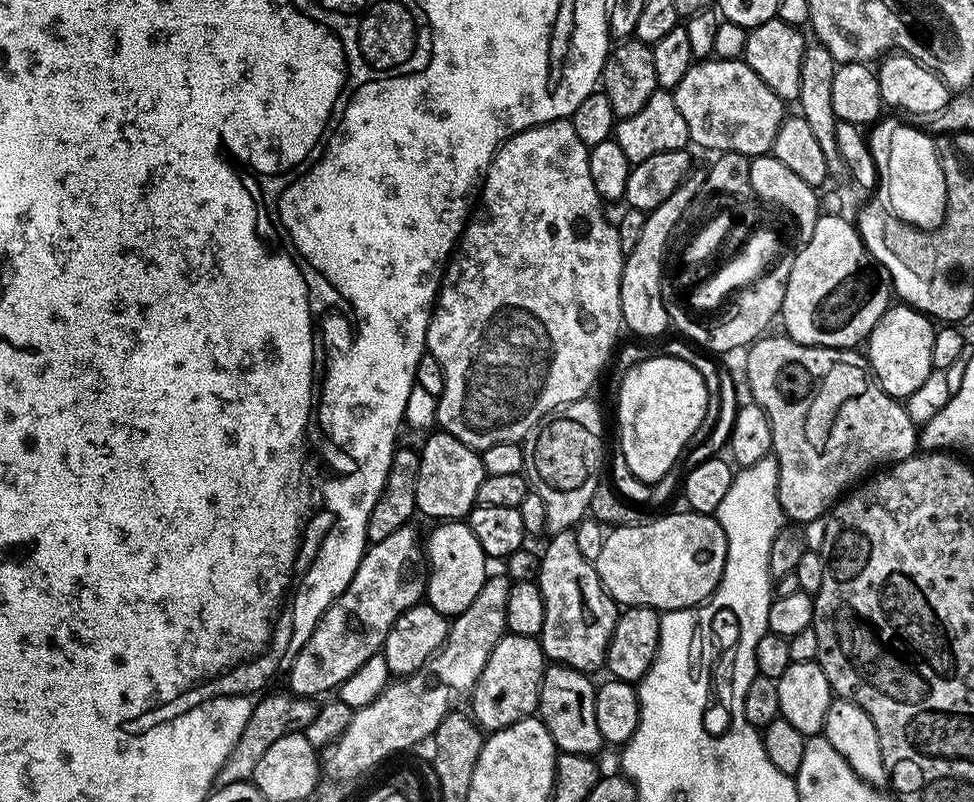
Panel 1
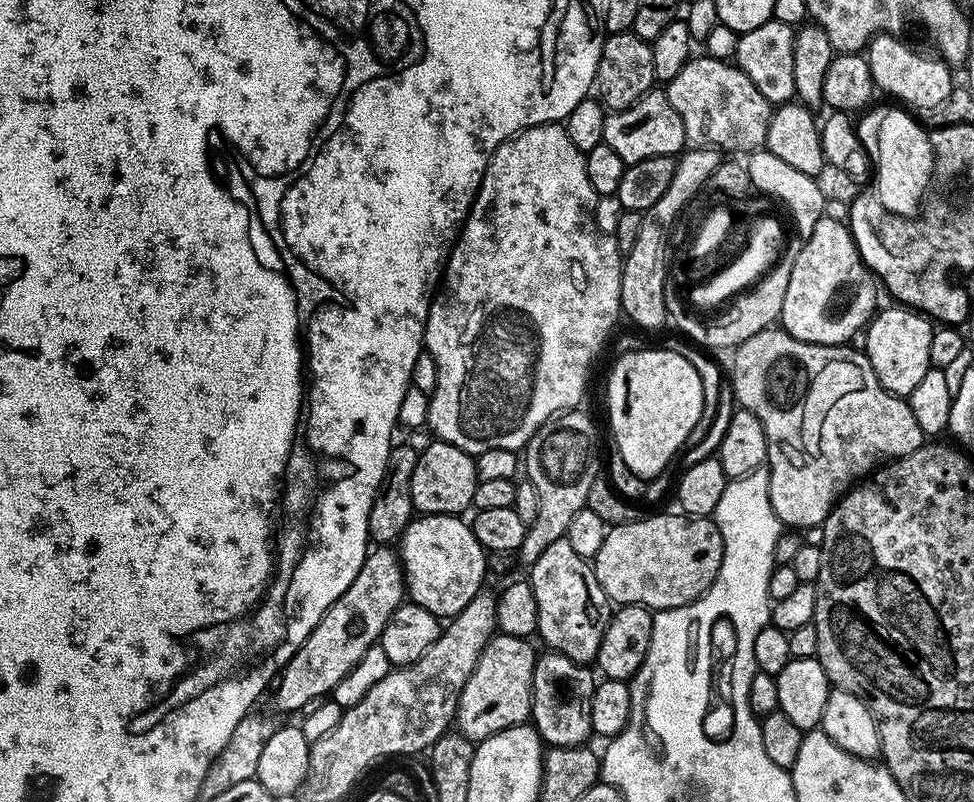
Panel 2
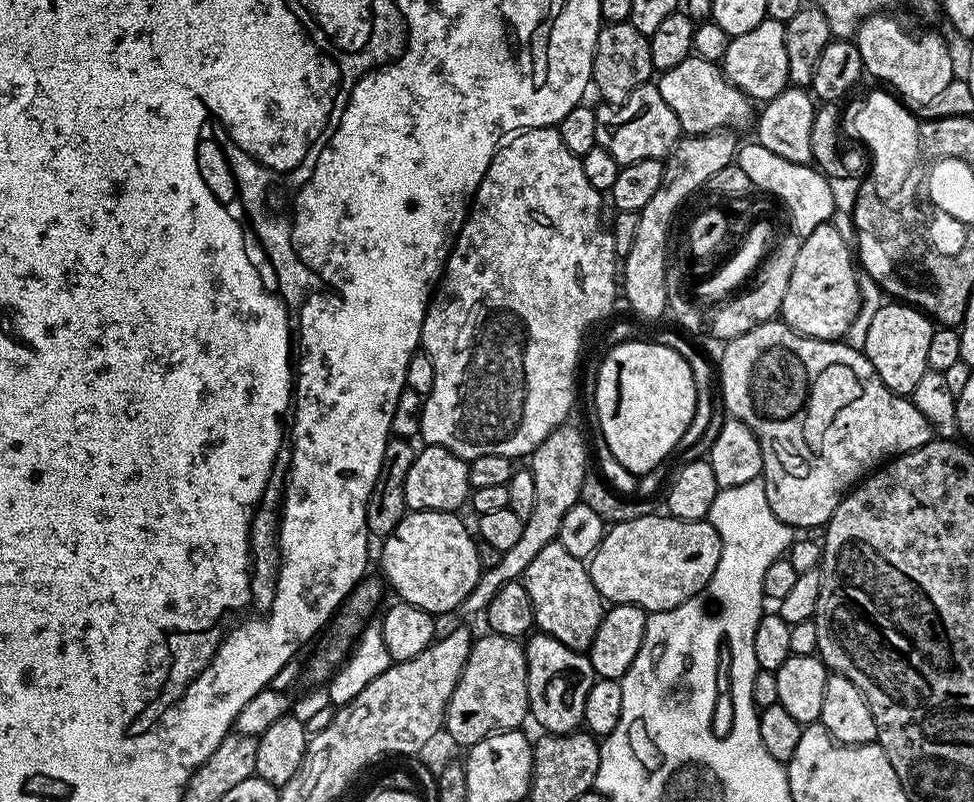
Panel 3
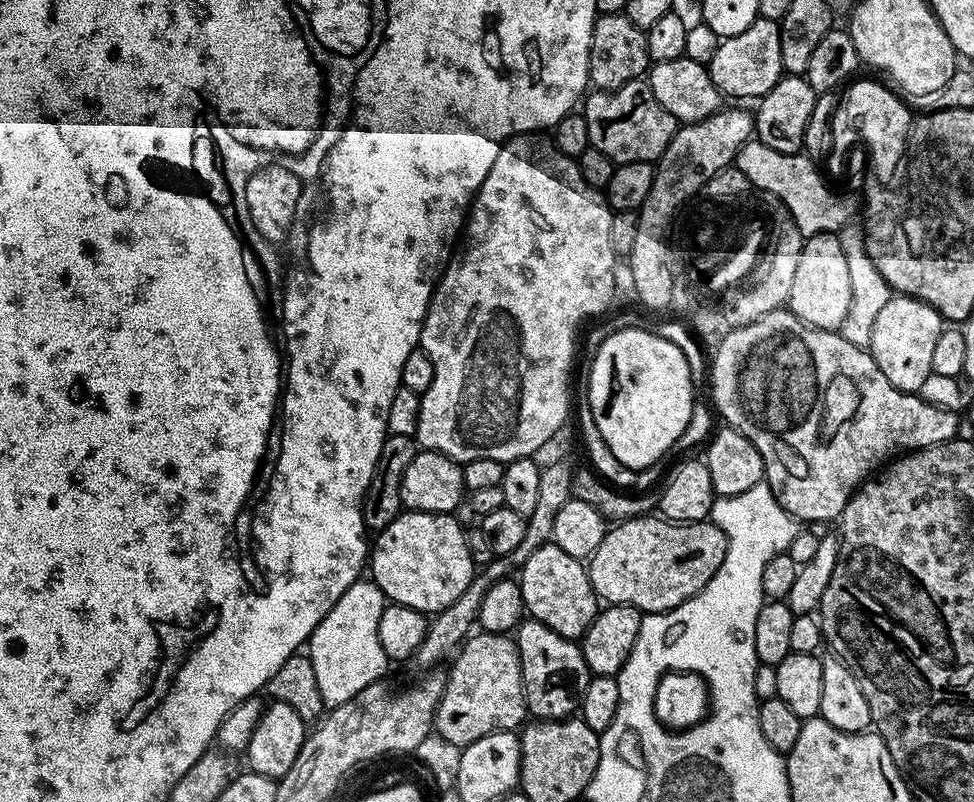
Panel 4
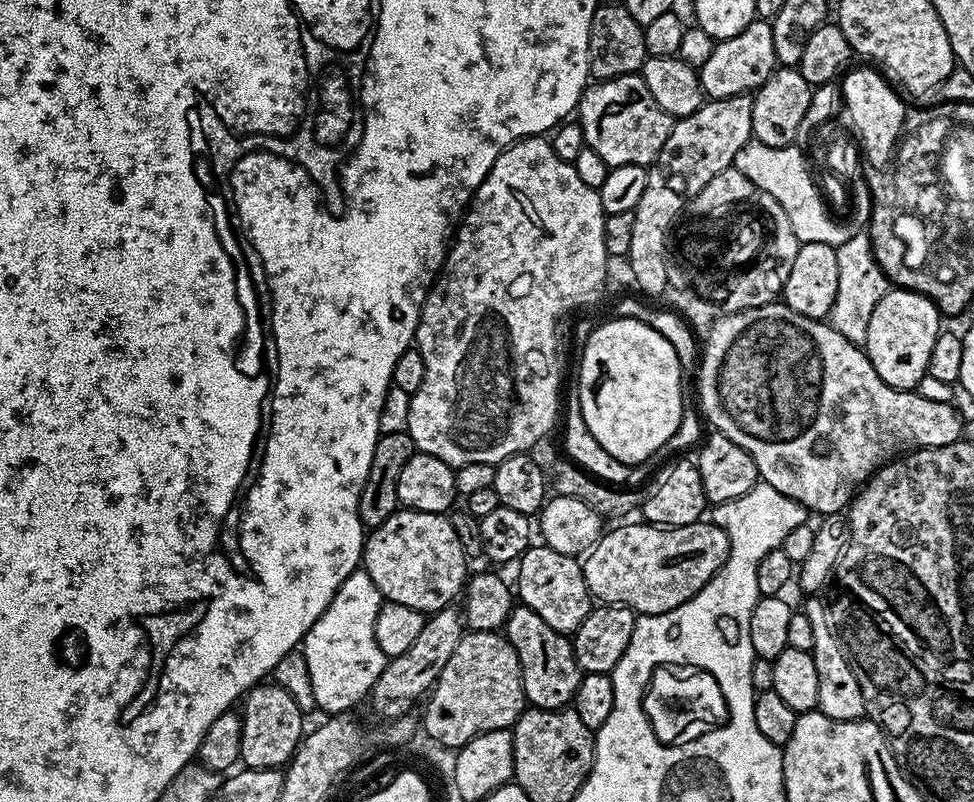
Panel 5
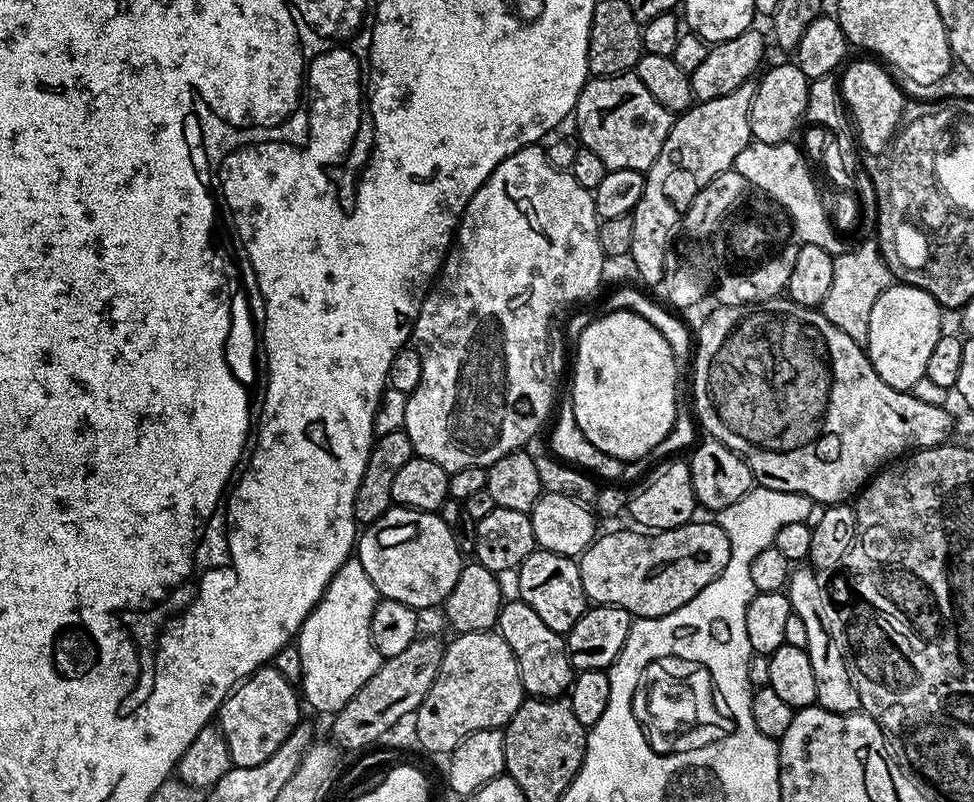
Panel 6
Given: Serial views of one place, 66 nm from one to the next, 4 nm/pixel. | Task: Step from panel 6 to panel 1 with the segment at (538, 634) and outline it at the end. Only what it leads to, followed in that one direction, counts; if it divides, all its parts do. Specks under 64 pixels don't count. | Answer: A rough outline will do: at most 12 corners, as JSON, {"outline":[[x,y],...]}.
{"outline":[[549,663],[538,719],[560,752],[605,747],[594,715],[597,685]]}

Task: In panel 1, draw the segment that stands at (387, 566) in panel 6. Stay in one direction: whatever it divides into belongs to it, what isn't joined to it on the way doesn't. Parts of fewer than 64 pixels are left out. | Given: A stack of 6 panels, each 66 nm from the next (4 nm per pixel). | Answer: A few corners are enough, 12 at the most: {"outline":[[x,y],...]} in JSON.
{"outline":[[464,522],[426,536],[426,603],[455,618],[490,579]]}

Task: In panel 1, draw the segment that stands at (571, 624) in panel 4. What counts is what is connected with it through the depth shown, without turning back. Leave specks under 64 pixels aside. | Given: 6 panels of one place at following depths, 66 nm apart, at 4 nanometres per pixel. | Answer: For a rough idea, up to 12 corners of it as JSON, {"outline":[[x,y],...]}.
{"outline":[[575,531],[544,548],[538,575],[551,663],[605,667],[618,605]]}

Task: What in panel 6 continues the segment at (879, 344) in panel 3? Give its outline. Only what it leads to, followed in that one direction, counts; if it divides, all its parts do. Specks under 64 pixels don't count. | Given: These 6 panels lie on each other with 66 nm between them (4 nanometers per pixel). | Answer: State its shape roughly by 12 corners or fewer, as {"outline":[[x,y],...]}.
{"outline":[[893,282],[870,311],[878,378],[912,390],[942,334],[926,290]]}

